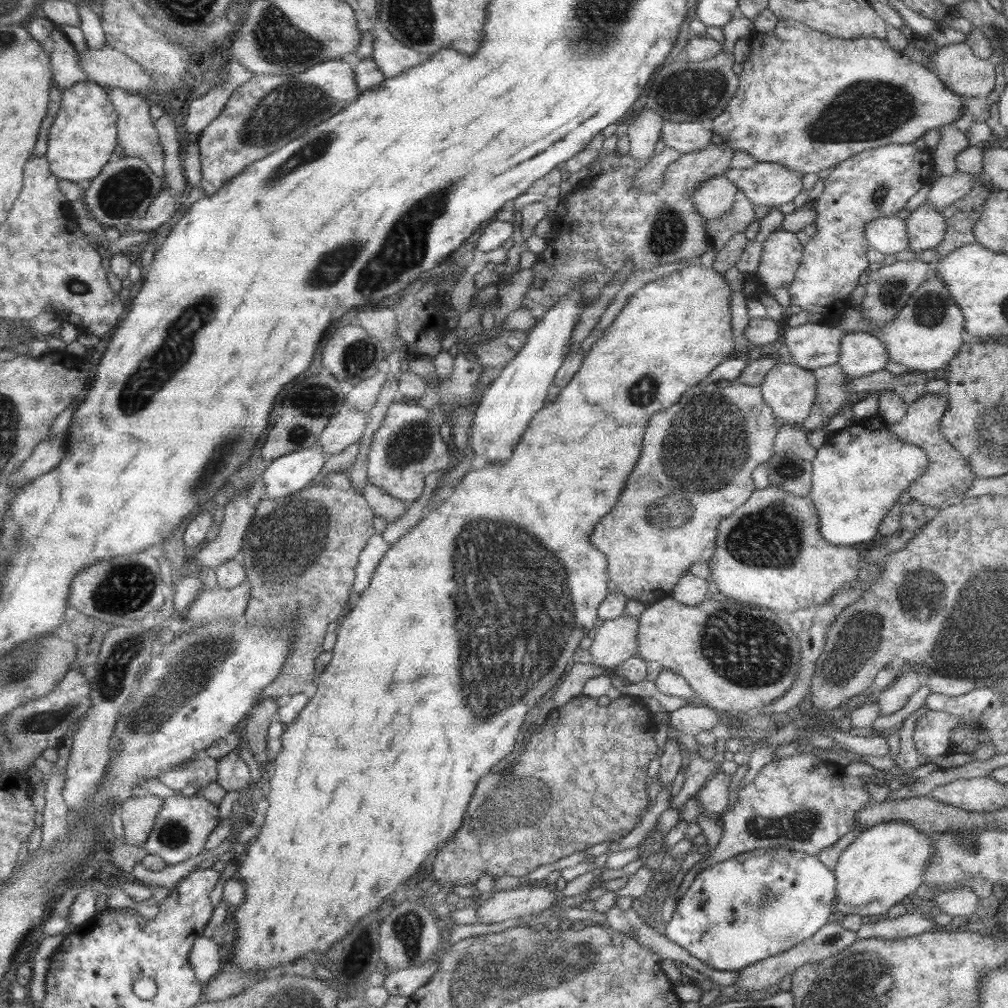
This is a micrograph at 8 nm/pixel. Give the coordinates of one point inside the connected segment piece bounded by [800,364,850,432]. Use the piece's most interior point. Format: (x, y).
(831, 398)

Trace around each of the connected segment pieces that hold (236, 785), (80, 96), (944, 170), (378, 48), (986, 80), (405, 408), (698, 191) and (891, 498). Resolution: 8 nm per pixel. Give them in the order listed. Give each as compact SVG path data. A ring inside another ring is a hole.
M235 752L226 754L218 762L218 778L215 782L227 791L242 791L252 782L249 767Z
M88 80L76 82L71 87L61 89L61 92L60 110L48 133L48 150L45 158L49 162L50 172L56 178L84 185L100 175L102 167L114 158L114 148L118 144L116 126L118 114L116 114L114 106L110 102L110 98L108 98L106 88L95 82Z
M952 123L940 126L938 129L942 131L942 136L940 136L938 146L931 150L934 169L944 176L950 176L950 174L958 171L956 170L957 154L960 154L960 151L968 147L969 142L958 128L954 128Z
M380 23L372 29L372 36L374 49L371 58L385 78L398 76L402 71L419 65L425 58L416 50L408 48L408 45L396 40Z
M965 42L938 46L931 55L930 66L954 94L988 96L994 89L994 65L974 56L972 48Z
M397 397L372 437L367 456L368 480L389 495L410 504L421 496L426 476L444 468L451 468L450 454L447 443L440 437L440 421L432 417L430 410Z
M725 174L714 176L694 187L691 202L704 220L718 220L731 210L736 192L737 186Z
M872 416L848 424L839 431L827 432L826 438L816 456L812 459L812 478L810 500L814 502L818 514L820 536L830 544L852 546L859 542L868 542L879 533L878 527L894 503L898 502L902 492L908 492L908 486L928 467L928 456L913 444L904 442L890 430L888 424Z

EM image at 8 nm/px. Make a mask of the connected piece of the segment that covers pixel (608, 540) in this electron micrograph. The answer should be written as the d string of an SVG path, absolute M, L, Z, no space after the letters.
M704 381L688 388L674 406L655 412L646 425L640 458L620 494L622 498L596 524L590 538L592 545L606 555L607 571L617 590L628 599L655 603L671 596L674 585L690 566L710 561L720 519L740 508L755 490L752 471L773 458L776 433L776 419L764 402L761 386L738 382L722 387Z

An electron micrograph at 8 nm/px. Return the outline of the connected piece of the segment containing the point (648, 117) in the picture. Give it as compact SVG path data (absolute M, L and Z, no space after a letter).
M648 107L634 114L625 135L630 141L629 154L632 154L635 160L648 160L656 154L654 146L660 139L663 121L655 110Z

